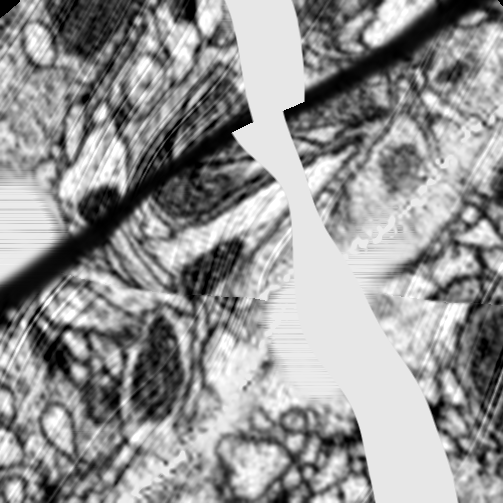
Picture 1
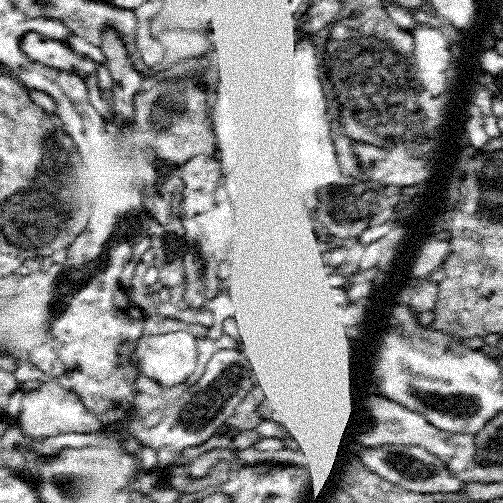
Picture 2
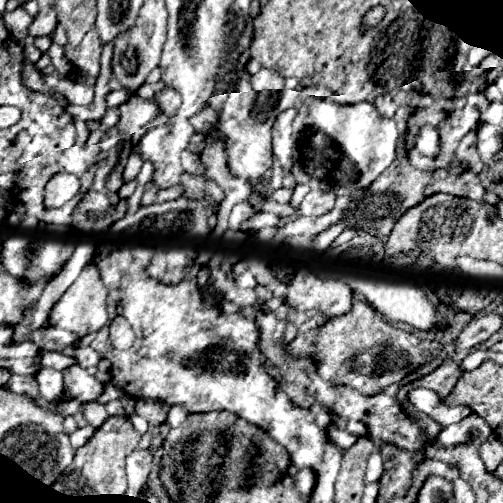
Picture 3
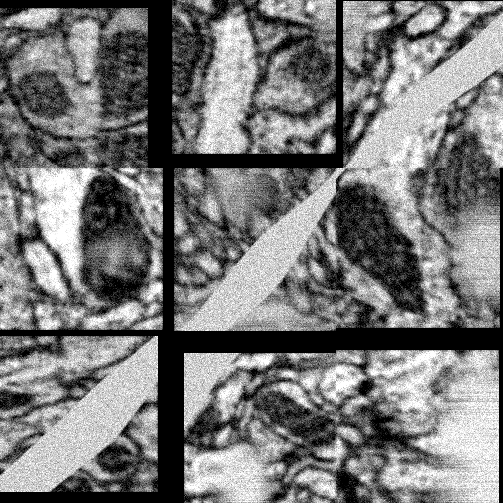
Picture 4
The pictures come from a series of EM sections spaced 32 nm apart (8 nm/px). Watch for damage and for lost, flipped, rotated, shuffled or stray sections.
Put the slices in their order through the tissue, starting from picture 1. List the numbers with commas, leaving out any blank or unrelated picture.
1, 3, 2, 4

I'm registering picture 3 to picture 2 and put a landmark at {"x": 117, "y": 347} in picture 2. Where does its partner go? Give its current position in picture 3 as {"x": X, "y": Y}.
{"x": 165, "y": 279}

